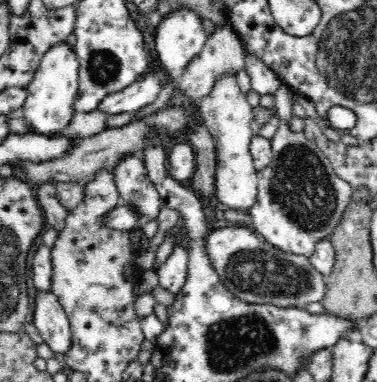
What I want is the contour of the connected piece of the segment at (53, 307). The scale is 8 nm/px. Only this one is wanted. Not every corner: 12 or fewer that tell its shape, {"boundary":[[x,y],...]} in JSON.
{"boundary":[[36,289],[32,322],[53,353],[71,344],[70,322],[51,290]]}

